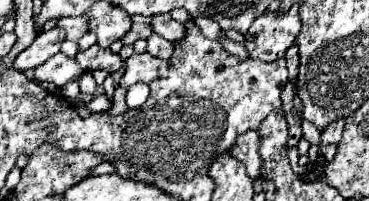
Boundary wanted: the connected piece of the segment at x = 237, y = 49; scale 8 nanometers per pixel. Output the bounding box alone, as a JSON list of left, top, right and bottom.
[219,30,249,59]

